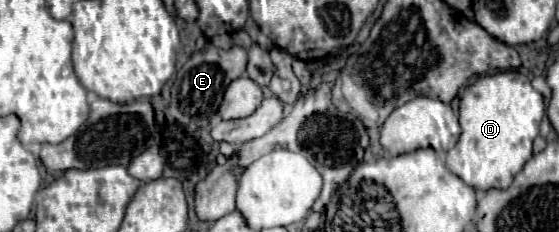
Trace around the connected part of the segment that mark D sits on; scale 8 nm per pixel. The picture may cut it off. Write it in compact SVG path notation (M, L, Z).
M507 70L479 78L475 84L467 86L461 98L461 138L455 148L447 152L447 168L477 192L509 188L511 180L533 156L531 144L539 134L539 122L543 116L543 96L533 90L529 78L521 72Z

